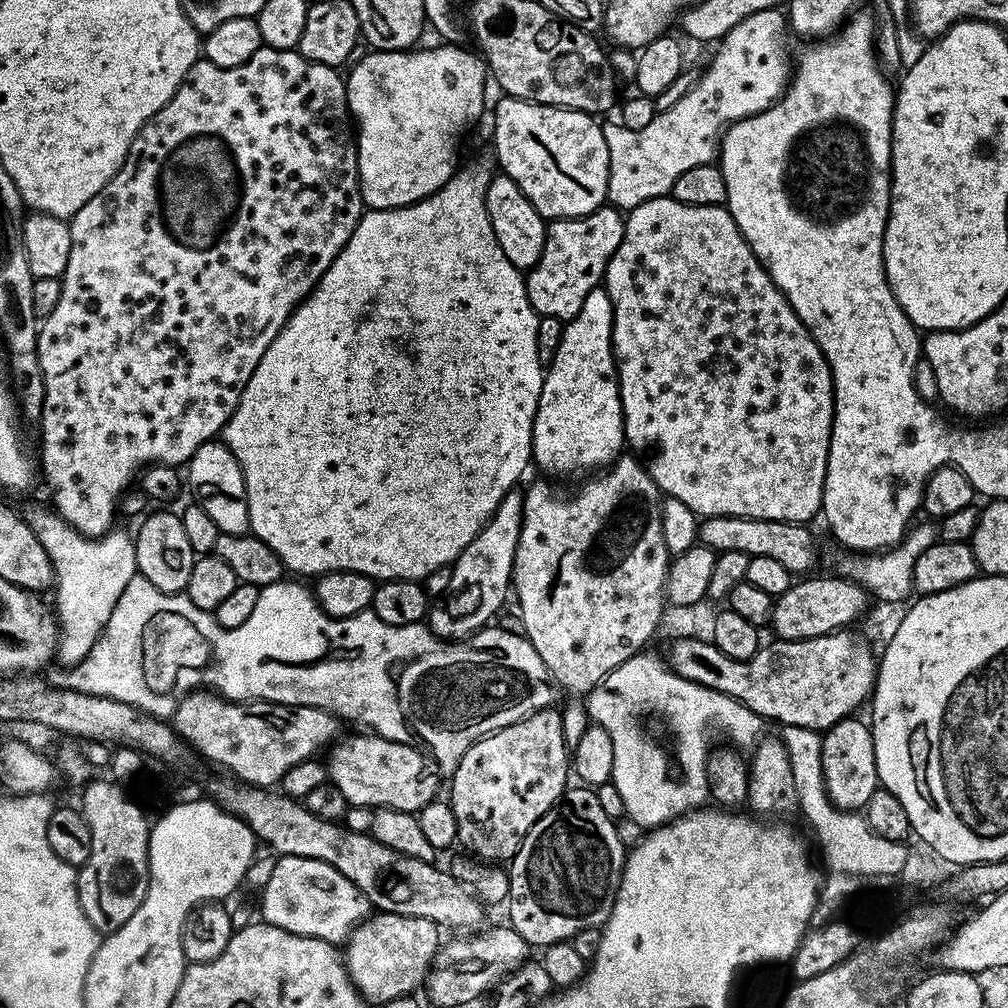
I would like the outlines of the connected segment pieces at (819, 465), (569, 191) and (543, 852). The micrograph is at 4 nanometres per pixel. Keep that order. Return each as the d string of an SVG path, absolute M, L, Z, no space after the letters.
M666 195L642 202L642 206L631 209L624 221L622 242L618 242L618 250L614 250L604 271L602 287L607 290L612 303L612 352L618 365L624 438L627 447L642 457L661 493L665 497L678 498L678 502L686 502L686 506L690 506L690 510L700 518L745 516L755 520L766 518L804 524L815 512L817 515L824 503L826 466L832 437L832 369L828 367L822 350L812 341L808 327L798 318L790 302L780 292L780 287L768 277L767 270L752 252L752 247L744 241L727 207L690 206Z
M504 96L494 109L494 130L490 140L496 143L499 171L509 176L526 194L545 221L573 220L598 210L608 198L608 147L601 121L595 115L573 108L555 108L549 104L532 104Z
M588 786L569 787L549 812L542 814L542 818L530 826L522 846L510 861L507 869L507 923L537 950L549 948L563 940L575 941L575 936L587 928L599 929L612 913L625 855L626 848L619 841L616 821L608 817L606 810L602 810L595 791Z

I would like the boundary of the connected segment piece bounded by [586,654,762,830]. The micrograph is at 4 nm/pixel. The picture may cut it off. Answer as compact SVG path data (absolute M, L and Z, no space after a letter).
M637 654L631 656L626 662L622 662L622 666L618 666L613 670L593 692L587 693L586 707L589 721L602 726L606 730L606 734L610 734L610 742L614 742L614 770L612 771L610 783L618 790L618 794L622 794L626 816L633 819L634 822L638 822L638 826L642 829L651 830L653 828L659 828L662 824L669 824L669 822L676 820L679 816L688 815L689 812L701 807L709 799L708 762L710 751L708 752L708 739L711 738L712 732L728 732L732 728L732 740L734 743L752 746L757 743L758 737L761 735L760 724L762 725L762 720L761 717L755 716L743 704L734 703L726 694L702 686L698 682L690 682L686 678L682 678L677 672L672 671L661 657L659 660L656 656L644 655Z

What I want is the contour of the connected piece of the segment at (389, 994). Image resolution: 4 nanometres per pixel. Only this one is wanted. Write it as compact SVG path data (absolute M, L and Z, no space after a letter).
M377 911L356 925L343 945L342 955L344 965L348 967L348 977L352 979L360 995L372 1006L383 1006L399 996L411 995L427 979L432 959L436 956L440 945L438 934L440 934L439 927L430 919Z

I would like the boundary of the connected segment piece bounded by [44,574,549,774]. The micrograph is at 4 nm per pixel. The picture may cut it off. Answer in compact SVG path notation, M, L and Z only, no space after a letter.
M138 574L134 578L130 578L126 590L122 590L122 598L118 598L118 606L114 606L114 614L110 614L110 622L106 622L102 634L97 638L90 653L75 665L63 666L56 662L49 664L44 670L45 683L49 687L72 689L78 693L109 697L114 701L126 702L157 718L175 717L176 706L180 699L187 696L189 692L200 689L211 690L217 696L224 697L225 700L237 702L269 700L271 704L321 708L332 713L341 721L357 720L358 723L368 727L365 729L371 730L375 735L385 736L387 740L393 740L399 744L411 744L412 747L423 750L430 757L431 763L441 773L444 771L444 774L453 772L458 766L462 754L466 754L468 747L476 740L488 736L491 732L502 730L546 707L544 680L549 679L548 667L544 665L542 658L538 658L538 650L534 650L532 643L521 633L507 632L499 626L485 626L462 640L442 640L428 629L427 623L390 626L386 622L382 622L382 618L375 616L371 610L336 620L332 616L327 616L320 609L320 604L311 587L303 588L302 585L295 584L294 581L288 579L292 578L281 578L278 582L267 584L265 588L260 589L258 606L254 606L254 614L250 614L250 618L246 618L246 622L242 622L240 628L224 628L216 621L215 615L209 609L194 606L194 602L190 602L187 594L173 594L158 590L154 586L154 582L150 582Z

